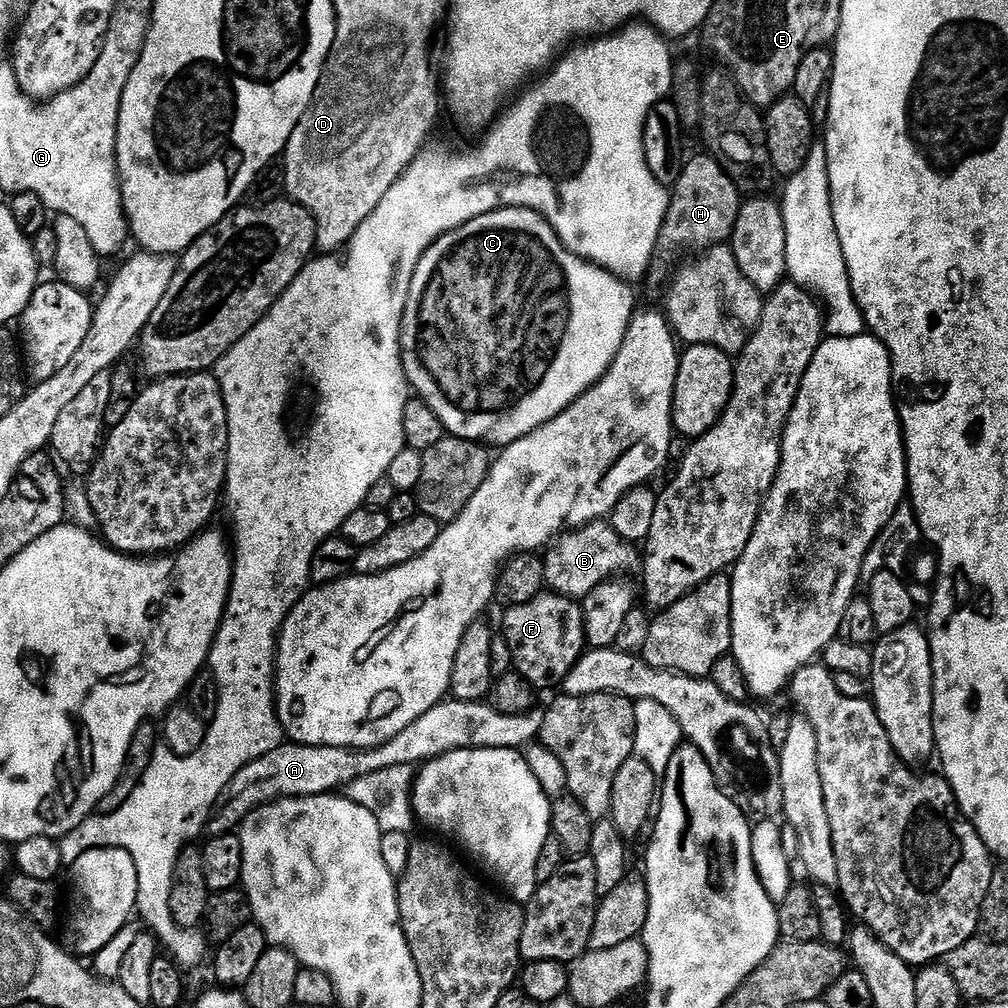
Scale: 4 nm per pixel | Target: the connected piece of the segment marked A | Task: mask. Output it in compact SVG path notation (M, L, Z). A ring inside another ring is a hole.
M448 698L426 710L422 718L410 722L410 726L402 730L402 734L390 738L390 742L377 748L331 748L283 742L256 761L250 761L237 773L227 791L227 795L236 800L236 804L232 804L232 812L224 812L224 816L219 816L220 820L214 816L211 818L216 822L216 828L226 828L231 833L228 824L232 824L232 816L240 812L243 821L247 821L251 814L248 808L256 811L260 807L256 802L260 800L260 792L264 792L265 804L284 799L280 792L294 792L297 796L327 796L337 790L347 789L358 778L366 778L368 774L374 774L378 770L407 764L416 766L459 748L520 750L525 747L523 744L539 737L544 714L545 709L539 706L518 714L502 714L488 702Z

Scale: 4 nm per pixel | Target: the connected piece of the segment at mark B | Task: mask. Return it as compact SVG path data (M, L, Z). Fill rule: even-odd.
M595 521L592 522L590 524L588 524L587 526L583 526L580 529L577 529L575 532L568 532L565 533L548 551L547 551L547 555L545 555L544 558L544 579L545 579L545 585L551 590L551 591L555 591L557 593L560 593L569 598L583 598L585 596L587 596L588 593L590 593L591 590L593 590L594 587L596 587L597 585L599 585L600 583L602 583L603 581L605 581L606 579L611 579L615 574L622 574L622 573L618 573L618 572L636 572L639 573L641 571L642 568L642 558L641 555L639 553L633 554L632 551L630 550L631 547L623 540L623 538L621 536L619 536L619 534L617 534L617 532L613 529L613 527L609 524L606 523L605 521Z

